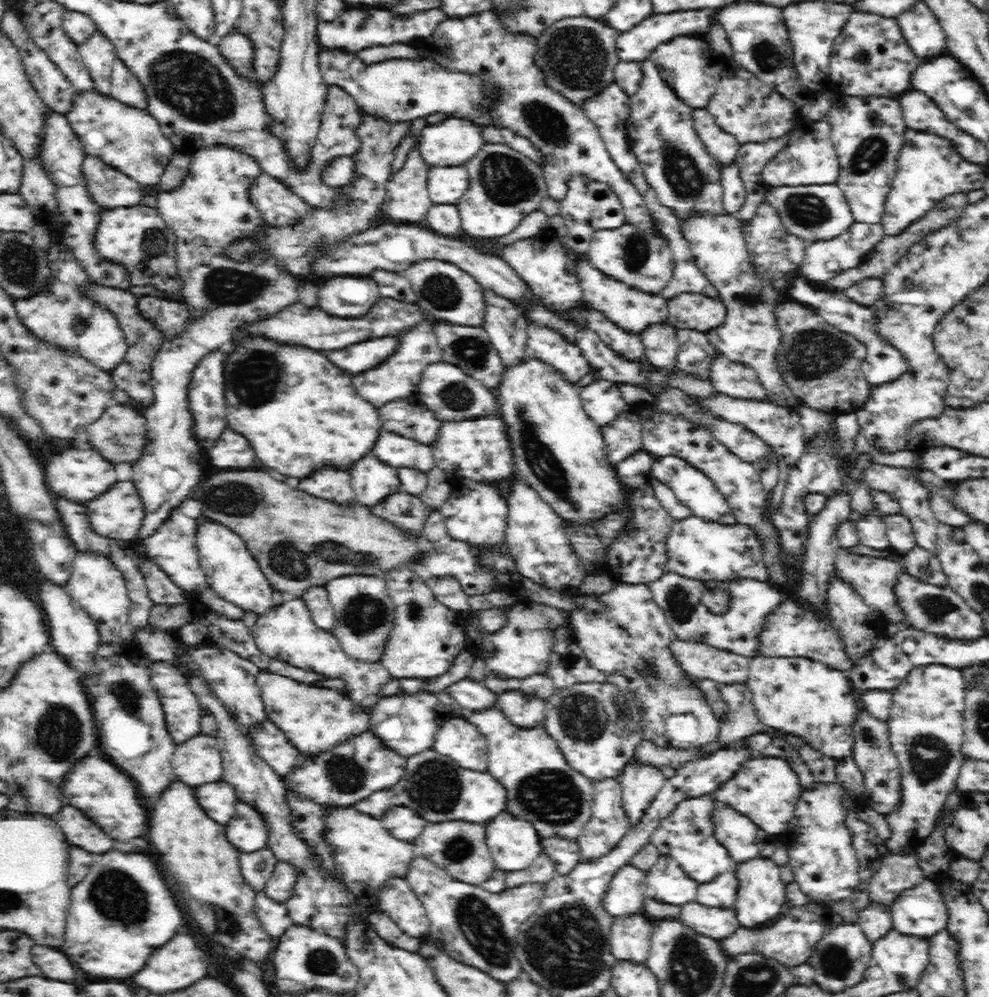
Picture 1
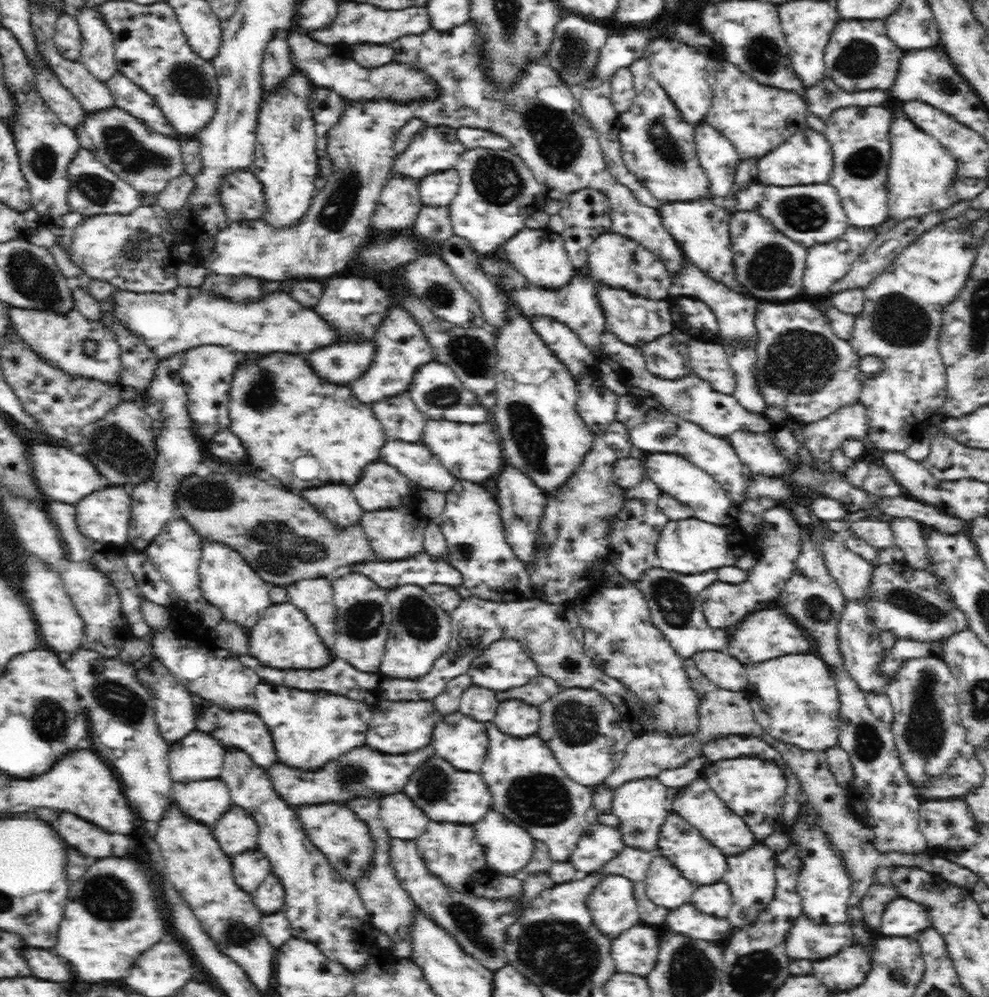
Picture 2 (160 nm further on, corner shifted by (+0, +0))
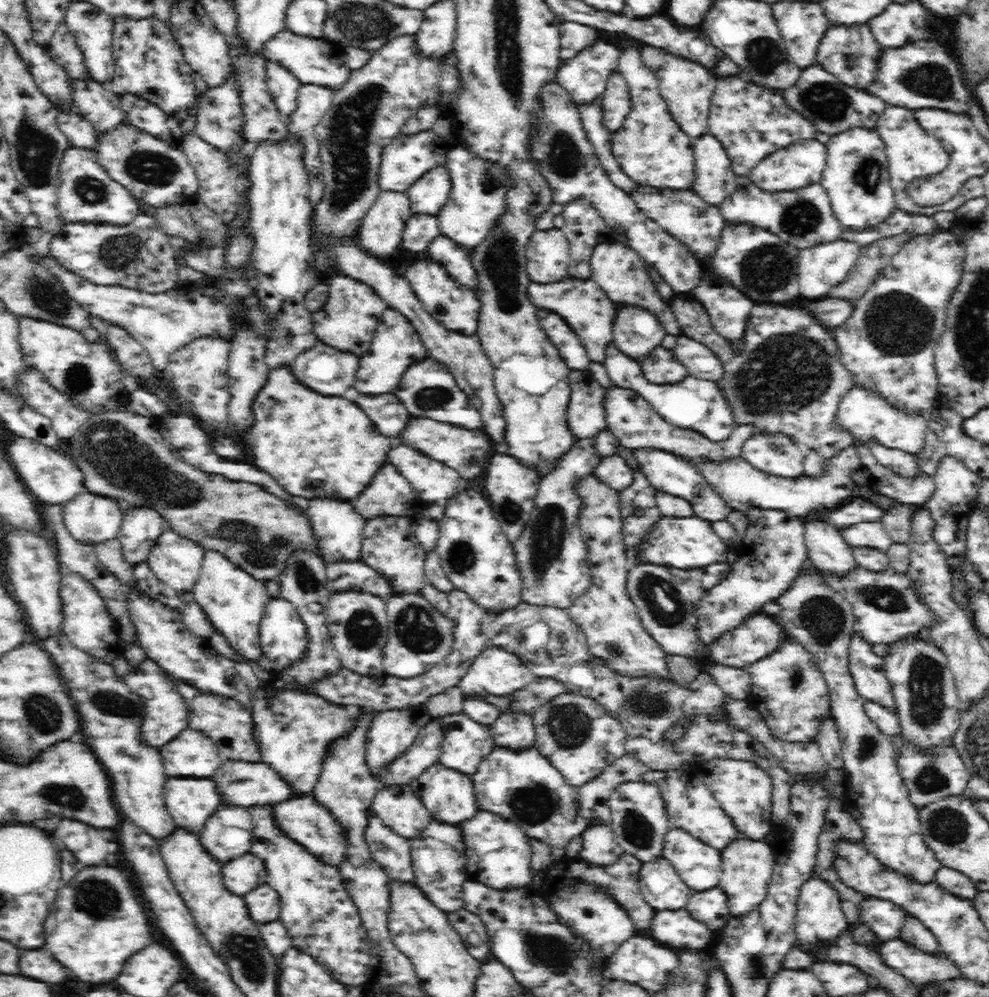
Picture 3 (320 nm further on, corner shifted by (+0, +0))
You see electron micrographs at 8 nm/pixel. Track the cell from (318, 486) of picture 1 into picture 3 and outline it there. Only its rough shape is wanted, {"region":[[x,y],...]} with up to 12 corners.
{"region":[[310,498],[325,563],[359,559],[366,519],[352,502]]}

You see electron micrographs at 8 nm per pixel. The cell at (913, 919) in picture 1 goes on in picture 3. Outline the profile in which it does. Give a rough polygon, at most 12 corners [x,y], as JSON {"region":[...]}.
{"region":[[868,897],[860,906],[882,942],[900,939],[908,911],[889,900]]}

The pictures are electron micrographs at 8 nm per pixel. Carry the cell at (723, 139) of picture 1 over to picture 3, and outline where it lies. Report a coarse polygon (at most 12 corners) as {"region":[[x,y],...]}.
{"region":[[693,139],[692,189],[720,206],[737,190],[724,145]]}

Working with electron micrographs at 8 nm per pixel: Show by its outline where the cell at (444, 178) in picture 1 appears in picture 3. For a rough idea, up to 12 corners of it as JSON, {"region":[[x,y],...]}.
{"region":[[426,172],[406,191],[413,213],[438,214],[448,203],[450,173]]}

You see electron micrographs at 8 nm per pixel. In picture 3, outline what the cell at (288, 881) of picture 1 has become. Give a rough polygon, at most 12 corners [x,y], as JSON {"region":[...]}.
{"region":[[267,882],[243,897],[256,923],[279,918],[280,895]]}

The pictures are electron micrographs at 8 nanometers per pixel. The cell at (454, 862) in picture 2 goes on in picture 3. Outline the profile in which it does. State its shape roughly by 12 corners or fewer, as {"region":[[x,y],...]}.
{"region":[[432,820],[411,838],[416,886],[444,912],[464,906],[462,828]]}

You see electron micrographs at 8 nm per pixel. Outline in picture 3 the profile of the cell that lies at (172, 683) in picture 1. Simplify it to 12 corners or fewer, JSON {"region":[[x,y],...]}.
{"region":[[146,657],[124,677],[146,708],[143,738],[161,748],[189,728],[190,709]]}

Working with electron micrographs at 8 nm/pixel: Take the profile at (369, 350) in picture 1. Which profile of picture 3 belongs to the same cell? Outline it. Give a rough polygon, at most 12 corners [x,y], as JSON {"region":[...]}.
{"region":[[318,341],[290,364],[301,384],[342,396],[358,356]]}

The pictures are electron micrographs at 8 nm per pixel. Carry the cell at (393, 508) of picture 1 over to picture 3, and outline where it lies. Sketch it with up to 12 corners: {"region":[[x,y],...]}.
{"region":[[413,516],[366,519],[359,559],[420,592],[425,550]]}

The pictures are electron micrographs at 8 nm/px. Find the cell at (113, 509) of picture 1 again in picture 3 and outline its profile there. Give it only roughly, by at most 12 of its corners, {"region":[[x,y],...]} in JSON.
{"region":[[79,494],[64,504],[77,541],[120,536],[124,512],[110,496]]}

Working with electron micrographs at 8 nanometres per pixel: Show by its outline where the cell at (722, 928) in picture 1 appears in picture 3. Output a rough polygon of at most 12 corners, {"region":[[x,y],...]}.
{"region":[[688,910],[660,912],[660,944],[704,948],[714,932]]}

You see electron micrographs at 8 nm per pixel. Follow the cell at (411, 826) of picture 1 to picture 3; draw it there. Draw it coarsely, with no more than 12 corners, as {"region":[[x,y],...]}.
{"region":[[408,786],[386,787],[373,812],[404,839],[432,820]]}

